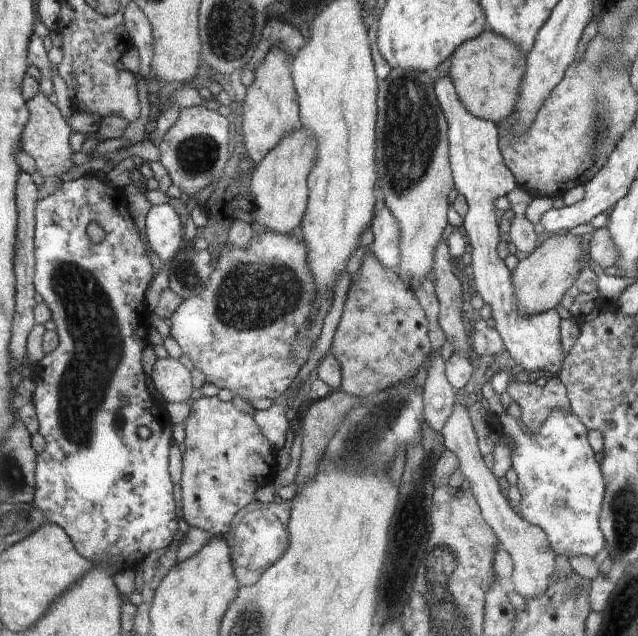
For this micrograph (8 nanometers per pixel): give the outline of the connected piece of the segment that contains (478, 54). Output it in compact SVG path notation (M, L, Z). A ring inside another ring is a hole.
M487 28L478 38L458 46L451 56L448 75L455 83L458 97L471 114L497 124L515 111L527 70L527 57L516 42Z

